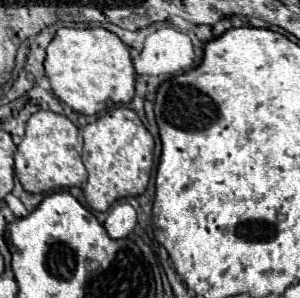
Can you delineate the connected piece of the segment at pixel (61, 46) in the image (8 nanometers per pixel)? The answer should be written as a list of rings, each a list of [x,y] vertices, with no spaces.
[[[57,29],[45,55],[45,75],[55,97],[83,115],[97,115],[103,109],[129,103],[135,95],[135,69],[129,47],[111,31],[95,29]]]

